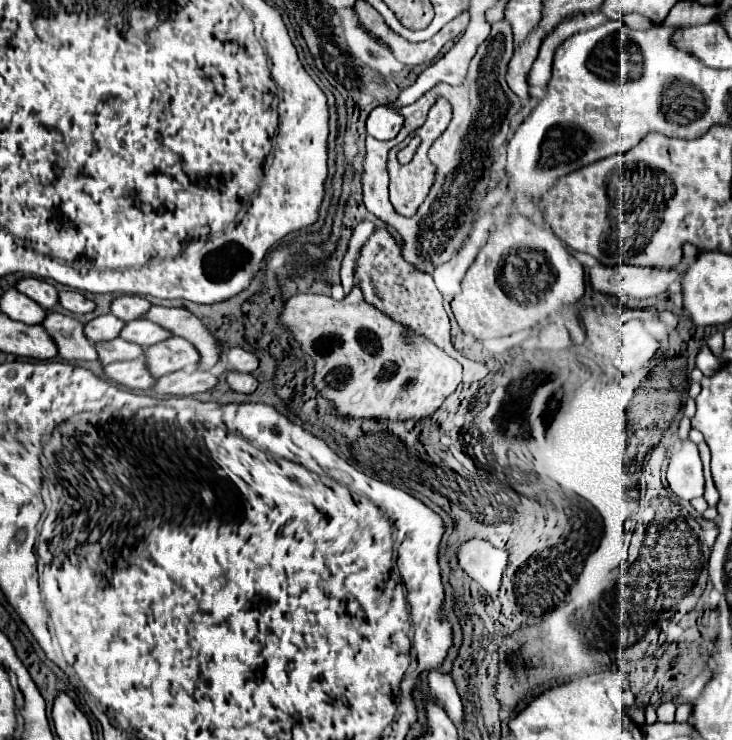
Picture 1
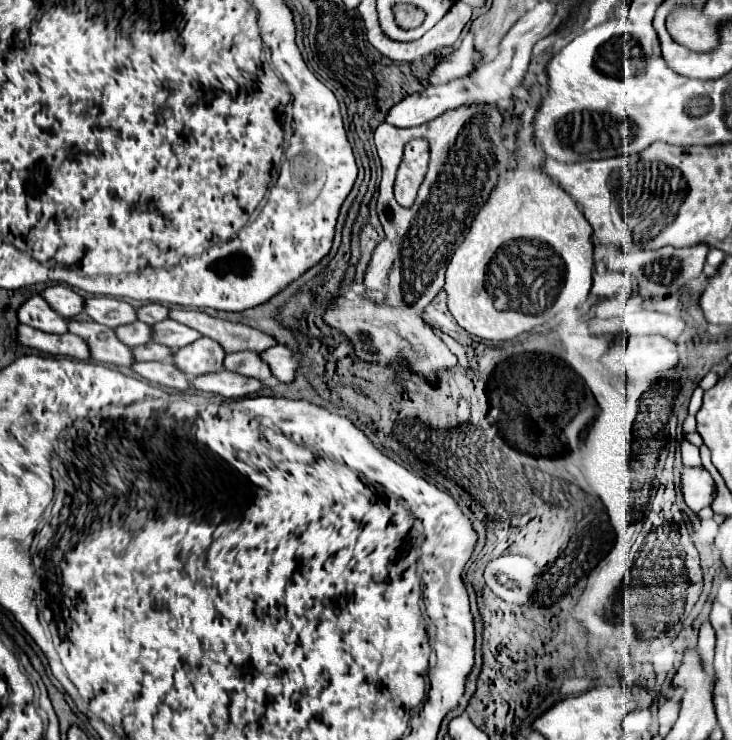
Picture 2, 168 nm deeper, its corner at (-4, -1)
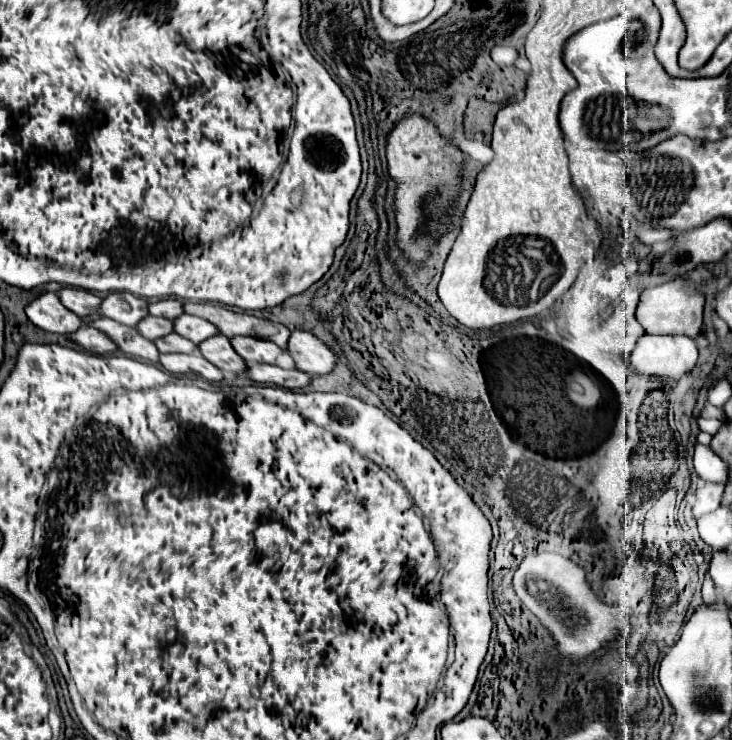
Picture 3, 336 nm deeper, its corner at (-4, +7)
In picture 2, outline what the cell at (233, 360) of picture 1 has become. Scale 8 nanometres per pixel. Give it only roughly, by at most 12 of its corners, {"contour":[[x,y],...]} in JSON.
{"contour":[[287,345],[261,353],[281,383],[295,379],[299,361]]}

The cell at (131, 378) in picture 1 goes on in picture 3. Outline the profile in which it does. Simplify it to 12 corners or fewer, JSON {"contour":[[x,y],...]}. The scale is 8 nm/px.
{"contour":[[197,353],[161,355],[173,375],[197,375],[221,381],[221,371]]}

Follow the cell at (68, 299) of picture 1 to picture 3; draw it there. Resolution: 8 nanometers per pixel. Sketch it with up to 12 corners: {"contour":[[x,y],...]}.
{"contour":[[115,291],[99,311],[117,323],[135,327],[147,315],[147,301]]}

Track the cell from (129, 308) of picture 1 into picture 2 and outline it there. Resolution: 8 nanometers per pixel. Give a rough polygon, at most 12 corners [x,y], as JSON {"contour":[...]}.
{"contour":[[147,303],[137,309],[137,317],[147,325],[169,317],[161,303]]}

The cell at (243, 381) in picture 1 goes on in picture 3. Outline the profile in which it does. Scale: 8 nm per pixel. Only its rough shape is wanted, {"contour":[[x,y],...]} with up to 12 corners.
{"contour":[[233,337],[245,363],[273,363],[283,353],[257,337]]}

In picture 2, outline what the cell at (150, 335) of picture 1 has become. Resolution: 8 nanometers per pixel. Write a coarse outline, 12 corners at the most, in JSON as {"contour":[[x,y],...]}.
{"contour":[[173,319],[153,325],[153,341],[177,351],[199,331]]}

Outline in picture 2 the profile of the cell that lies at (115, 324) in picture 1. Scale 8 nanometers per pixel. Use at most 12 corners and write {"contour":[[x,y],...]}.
{"contour":[[143,321],[117,329],[129,347],[153,339],[153,327]]}

